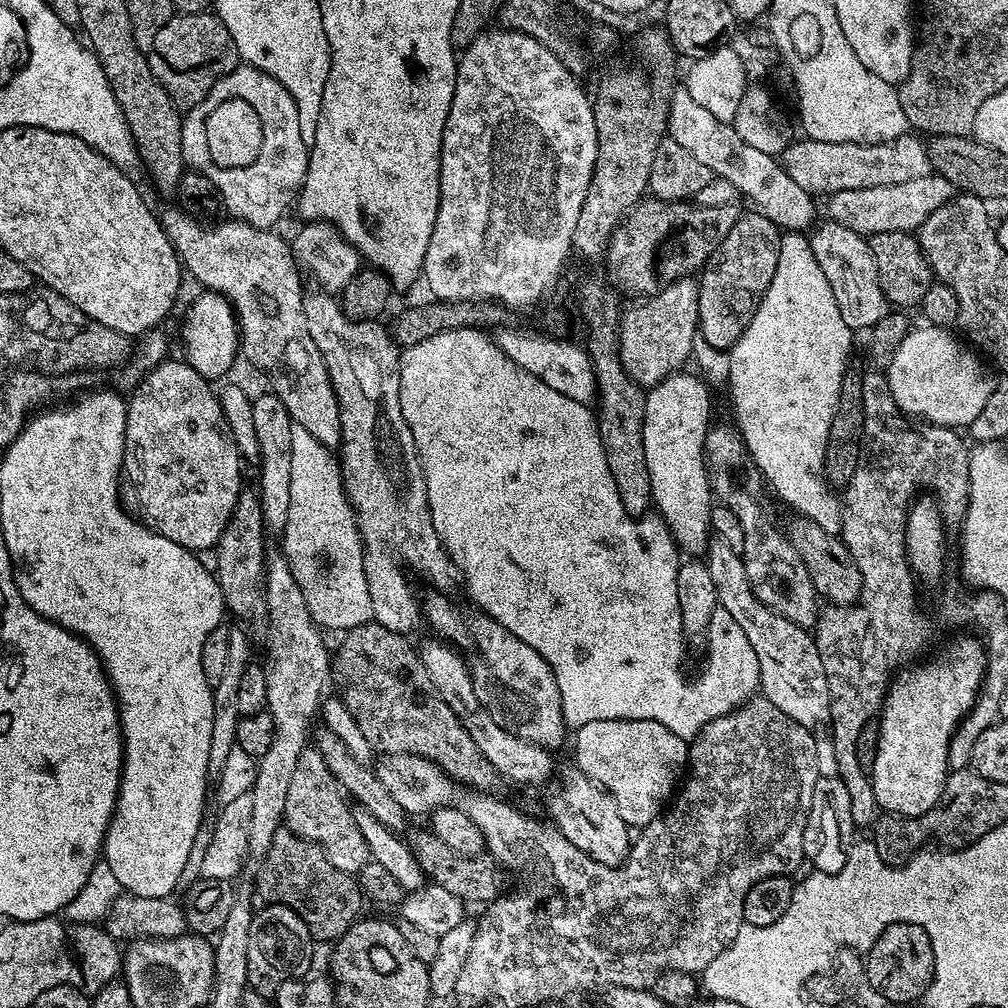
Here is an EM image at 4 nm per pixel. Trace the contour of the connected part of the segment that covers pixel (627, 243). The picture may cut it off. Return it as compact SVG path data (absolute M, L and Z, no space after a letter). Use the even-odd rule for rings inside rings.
M645 198L624 217L620 227L609 240L606 249L608 268L612 271L613 278L616 279L615 287L621 293L623 293L622 291L629 292L630 295L639 297L641 294L653 291L652 279L657 279L658 276L658 248L674 226L678 230L684 228L689 222L689 218L694 218L699 207L692 202L669 202ZM639 292L644 293L639 294Z

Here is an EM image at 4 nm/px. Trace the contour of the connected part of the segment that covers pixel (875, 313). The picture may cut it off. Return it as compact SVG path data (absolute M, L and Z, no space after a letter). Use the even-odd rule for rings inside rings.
M831 222L819 224L817 223L810 232L811 259L817 264L815 267L818 271L826 274L826 282L830 282L834 302L838 302L838 314L842 314L842 322L846 322L846 326L853 330L859 328L870 330L888 313L890 305L882 294L874 254L870 250L867 239L859 236L854 230L846 230L846 226L841 224Z

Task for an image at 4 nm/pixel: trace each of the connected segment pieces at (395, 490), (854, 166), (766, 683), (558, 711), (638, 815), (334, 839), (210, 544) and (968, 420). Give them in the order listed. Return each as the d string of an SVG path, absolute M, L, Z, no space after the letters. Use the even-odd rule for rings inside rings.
M323 290L309 291L304 297L304 309L306 310L306 326L310 330L310 338L314 338L314 346L318 346L318 350L322 354L322 358L328 367L330 374L330 382L334 386L334 394L338 398L338 406L340 407L340 447L338 449L339 466L342 469L343 484L345 494L348 496L349 503L352 504L353 510L356 511L356 521L358 522L358 530L360 537L364 543L364 569L366 570L366 582L370 586L370 602L372 603L372 615L375 623L386 626L386 630L394 630L405 634L412 634L419 624L422 624L422 604L419 599L412 597L412 592L408 589L408 584L404 581L404 572L400 569L400 563L405 560L410 567L416 572L421 572L428 580L433 580L433 585L444 586L448 580L448 575L453 575L454 565L452 559L448 556L448 552L444 549L444 544L438 538L438 534L434 530L434 522L432 515L428 509L428 491L426 490L426 478L424 471L420 465L420 455L414 446L414 434L410 434L410 426L406 426L406 418L402 414L402 402L400 401L400 354L401 349L392 337L391 331L387 327L383 328L383 323L374 320L351 320L344 313L340 306L340 301L331 292Z
M905 134L898 137L897 140L882 142L881 144L818 142L807 138L796 138L783 152L782 163L786 174L790 178L794 178L794 182L798 182L798 186L802 186L802 190L811 192L816 198L833 196L838 194L838 190L862 190L870 186L894 186L898 182L910 182L914 178L922 178L932 172L932 163L928 161L928 149L925 141L916 134Z
M713 539L706 549L706 563L710 579L716 587L716 599L723 615L732 616L741 636L754 646L758 654L760 671L759 691L782 714L794 718L804 728L816 730L819 724L827 725L830 714L830 690L826 686L826 670L822 670L822 658L818 654L813 637L785 616L767 608L752 593L746 578L741 553L730 550L726 542Z
M480 618L476 625L471 625L470 632L474 644L476 640L476 661L471 661L470 671L478 702L518 739L545 750L562 747L566 725L551 666L533 648L493 620Z
M599 720L598 722L586 722L583 726L577 727L576 732L576 760L574 760L575 767L583 768L587 776L591 776L595 784L604 788L612 797L618 806L618 814L624 816L625 822L630 826L643 826L645 824L653 823L657 819L656 808L663 809L665 807L664 800L671 801L674 796L674 787L672 784L679 785L682 780L682 772L680 776L680 764L688 759L689 745L681 742L678 734L674 734L674 730L664 728L662 722L654 722L653 720Z
M315 750L301 752L298 766L294 766L294 778L290 778L283 823L292 835L313 840L335 868L349 874L358 874L362 866L370 863L370 857L366 840L352 817L353 809L347 803L349 804L349 801L342 795L342 789L337 784L330 766L326 766L322 754ZM312 768L316 770L312 784L310 780L300 782L300 778L304 776L302 772L308 772Z
M165 359L163 364L152 368L139 384L131 389L132 397L127 397L126 403L128 413L126 414L126 434L124 435L124 466L123 475L128 476L128 480L132 483L132 488L136 491L136 500L140 503L140 508L144 511L143 519L150 525L152 531L162 534L166 538L170 538L170 542L174 542L178 546L187 548L193 554L204 554L204 551L215 549L218 538L222 538L222 530L226 530L226 526L232 517L234 506L238 502L242 485L240 485L240 464L242 465L242 457L238 446L234 442L234 438L230 434L230 426L226 422L226 418L222 414L222 408L216 397L213 385L202 374L198 374L198 370L194 370L183 359L172 360Z
M913 327L908 336L902 338L902 342L898 346L898 354L894 354L890 366L886 369L890 394L894 394L894 402L897 408L909 418L915 418L917 421L929 424L937 424L943 428L967 429L968 425L974 422L974 418L978 418L982 406L986 406L990 394L996 392L997 377L995 375L992 377L988 373L989 365L975 351L972 351L973 353L967 352L951 336L953 333L949 329L923 327Z

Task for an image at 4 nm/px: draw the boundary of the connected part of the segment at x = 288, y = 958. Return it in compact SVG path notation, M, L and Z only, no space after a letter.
M271 902L257 911L250 922L250 947L246 950L247 987L263 996L275 997L282 982L309 975L314 941L302 918L286 904Z

